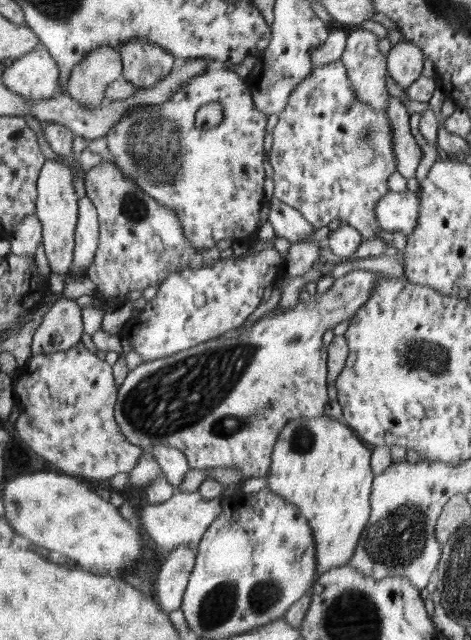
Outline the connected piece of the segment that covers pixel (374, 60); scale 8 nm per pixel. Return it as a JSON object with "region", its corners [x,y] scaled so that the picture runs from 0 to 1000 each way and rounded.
{"region":[[[764,42],[739,44],[737,70],[724,94],[737,109],[756,153],[798,172],[822,175],[824,153],[828,153],[820,138],[822,86],[807,81],[805,59],[788,48]]]}

